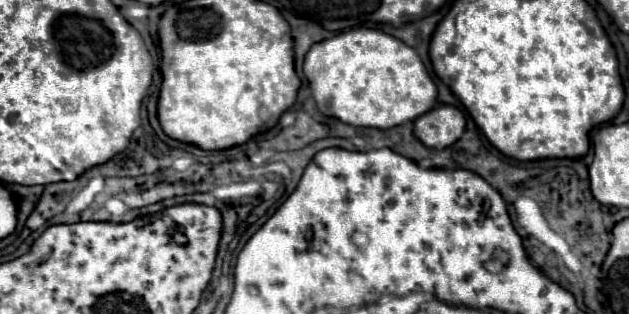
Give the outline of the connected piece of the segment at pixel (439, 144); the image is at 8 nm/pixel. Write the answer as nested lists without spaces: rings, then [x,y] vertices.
[[[440,105],[414,121],[414,135],[434,149],[446,149],[456,143],[466,129],[464,113],[452,105]]]

